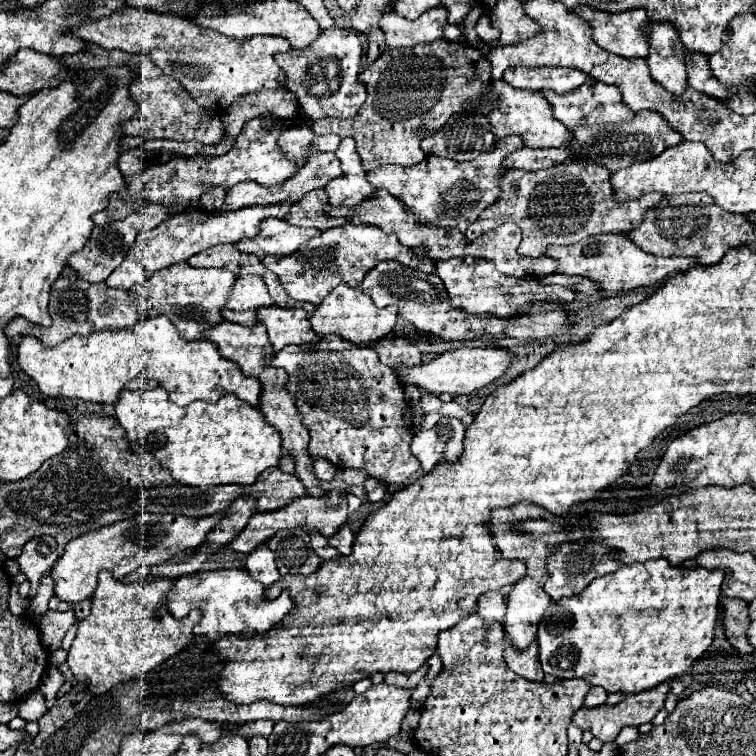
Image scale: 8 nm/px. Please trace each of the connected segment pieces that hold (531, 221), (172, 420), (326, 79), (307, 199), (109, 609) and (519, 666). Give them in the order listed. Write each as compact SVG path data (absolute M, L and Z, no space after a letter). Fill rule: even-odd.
M561 163L539 171L511 169L507 171L507 175L503 175L499 199L491 207L487 207L475 223L471 223L465 235L467 239L475 239L481 233L499 227L499 223L513 221L523 231L519 253L541 257L543 251L553 243L571 245L577 239L599 233L631 231L641 223L643 215L663 199L663 195L639 199L633 205L635 209L629 209L629 205L619 205L611 199L611 193L607 193L607 187L611 189L611 183L605 179L605 175L609 175L607 167L589 163Z
M163 387L151 391L123 389L115 403L115 417L125 429L127 439L143 443L159 461L167 461L163 469L181 485L201 489L223 483L251 485L261 471L277 467L283 453L281 437L263 419L263 413L233 393L223 395L217 403L193 401L187 407L177 407L169 401Z
M341 27L325 29L311 47L279 53L275 61L287 75L287 89L297 95L299 107L309 119L351 119L361 109L365 101L365 87L357 77L361 69L361 41L353 31Z
M315 189L307 193L299 203L293 205L287 221L297 227L315 227L315 229L329 229L335 225L349 223L347 219L331 219L329 215L323 215L323 207L327 205L327 193L323 189Z
M101 571L99 585L91 599L91 613L79 621L77 637L67 657L75 679L91 685L95 693L105 693L117 683L149 673L171 655L185 649L193 641L195 622L175 619L167 611L167 595L173 585L175 579L123 583L109 571Z
M505 637L505 661L511 667L511 671L515 671L517 675L531 679L531 681L543 681L543 671L541 671L541 663L539 663L539 647L537 641L531 643L531 647L527 647L527 651L515 651L515 647L511 647L511 641Z

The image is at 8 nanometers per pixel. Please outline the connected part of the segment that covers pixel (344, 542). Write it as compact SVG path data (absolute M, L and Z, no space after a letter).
M343 525L335 535L329 537L329 543L341 553L341 555L349 555L351 553L351 545L353 545L353 533L349 529L349 525Z

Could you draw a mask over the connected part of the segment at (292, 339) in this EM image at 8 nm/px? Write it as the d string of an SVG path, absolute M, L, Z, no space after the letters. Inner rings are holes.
M261 307L257 319L267 327L269 341L275 351L281 351L285 345L313 344L319 336L311 329L309 314L303 309L291 307Z

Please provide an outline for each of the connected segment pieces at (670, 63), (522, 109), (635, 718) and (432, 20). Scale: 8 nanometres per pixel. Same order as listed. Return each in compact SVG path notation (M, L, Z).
M649 23L647 35L651 47L647 57L651 77L673 95L683 95L689 83L685 65L685 45L679 39L679 31L667 23Z
M499 79L493 83L491 89L499 97L499 105L489 113L491 121L491 131L495 133L497 139L503 139L507 135L521 135L527 147L537 147L537 149L551 149L551 147L567 147L573 139L573 133L563 127L551 111L551 105L547 99L543 99L535 91L527 89L513 89L507 81Z
M663 683L659 687L653 687L651 691L641 691L639 695L627 695L625 701L621 701L619 705L607 705L607 703L603 703L603 705L593 707L593 709L581 707L573 715L571 723L575 723L577 727L581 727L583 731L591 731L601 741L615 741L615 737L619 735L619 731L623 727L627 727L627 725L639 727L641 723L649 723L655 717L655 713L663 707L667 693L669 693L669 683Z
M431 9L419 19L409 21L399 17L395 11L389 11L379 21L379 27L385 31L387 47L413 47L443 37L443 25L447 21L445 13L445 9Z

